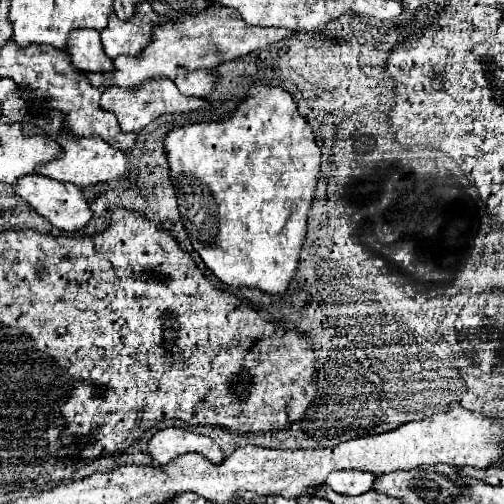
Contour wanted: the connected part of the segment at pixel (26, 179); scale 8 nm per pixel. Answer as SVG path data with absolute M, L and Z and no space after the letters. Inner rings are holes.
M29 174L29 176L23 176L17 180L15 184L15 192L25 200L29 202L37 214L41 214L43 218L47 218L55 228L59 230L65 230L65 232L79 232L87 226L87 222L93 218L93 212L91 212L91 206L89 202L85 200L83 196L83 190L73 186L73 184L67 184L67 182L53 182L51 178L41 178L37 174Z

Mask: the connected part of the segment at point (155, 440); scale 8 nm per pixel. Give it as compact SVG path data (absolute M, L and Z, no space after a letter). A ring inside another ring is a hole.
M169 426L169 428L155 432L155 436L149 440L147 450L157 464L171 462L173 458L187 454L187 452L199 452L215 464L223 462L225 458L225 454L221 452L215 440L203 434L195 434L191 430L179 428L179 426Z

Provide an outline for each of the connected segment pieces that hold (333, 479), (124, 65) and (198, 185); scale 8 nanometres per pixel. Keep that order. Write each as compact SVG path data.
M339 470L327 476L327 486L333 488L338 494L358 496L372 488L375 478L376 476L373 476L371 472Z
M211 4L203 14L187 16L177 22L165 22L153 32L151 44L139 54L139 56L121 56L115 58L115 74L113 76L101 76L101 74L89 74L89 80L93 86L123 86L123 88L135 88L141 82L157 76L175 78L177 66L185 66L187 70L199 70L199 68L215 68L225 60L233 60L245 54L251 54L255 50L267 50L273 42L291 36L291 30L281 28L253 28L245 24L245 20L237 14L233 8L225 8L221 4Z
M255 84L249 90L249 98L231 118L175 128L165 138L165 150L181 222L205 266L227 286L285 294L299 266L321 166L321 150L315 144L315 134L299 114L293 96L283 88Z

